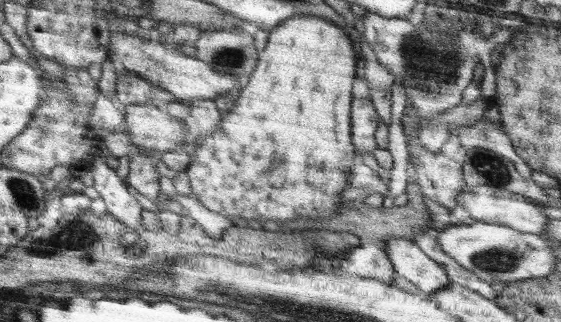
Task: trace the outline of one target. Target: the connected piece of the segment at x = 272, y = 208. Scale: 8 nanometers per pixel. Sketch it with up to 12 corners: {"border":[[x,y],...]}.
{"border":[[293,17],[185,173],[227,219],[328,219],[356,56]]}

